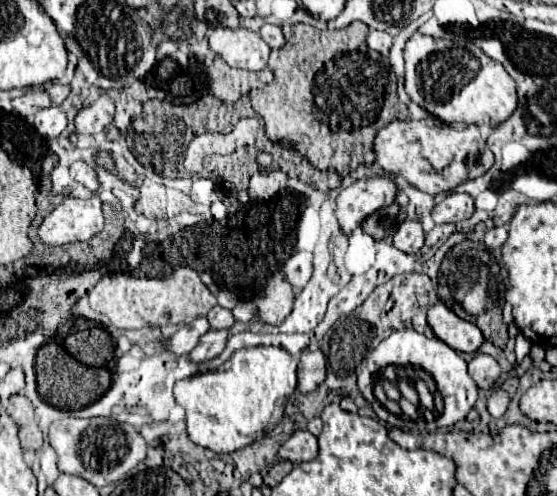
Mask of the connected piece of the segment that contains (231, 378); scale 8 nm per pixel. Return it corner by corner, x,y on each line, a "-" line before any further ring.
252,347
252,349
236,351
216,371
196,373
188,379
178,381
174,385
174,397
176,397
176,403
186,409
186,433
190,441
222,455
222,453
234,453
236,449
242,449
254,443
258,437
272,431
274,421
282,419
286,399
296,389
296,367
298,367
298,361
284,349

